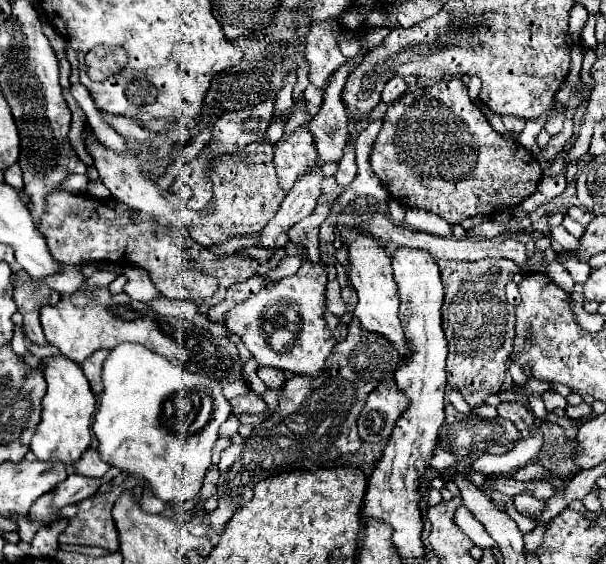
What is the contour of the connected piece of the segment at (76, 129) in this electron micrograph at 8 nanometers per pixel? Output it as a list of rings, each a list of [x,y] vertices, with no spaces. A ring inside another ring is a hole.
[[[62,89],[63,97],[67,101],[69,108],[72,112],[72,122],[71,127],[69,130],[69,140],[73,147],[75,147],[77,151],[77,155],[79,158],[88,166],[93,166],[93,159],[89,156],[88,152],[86,152],[82,140],[81,140],[81,133],[82,133],[82,116],[84,115],[83,110],[80,108],[76,100],[70,93],[69,89]]]

